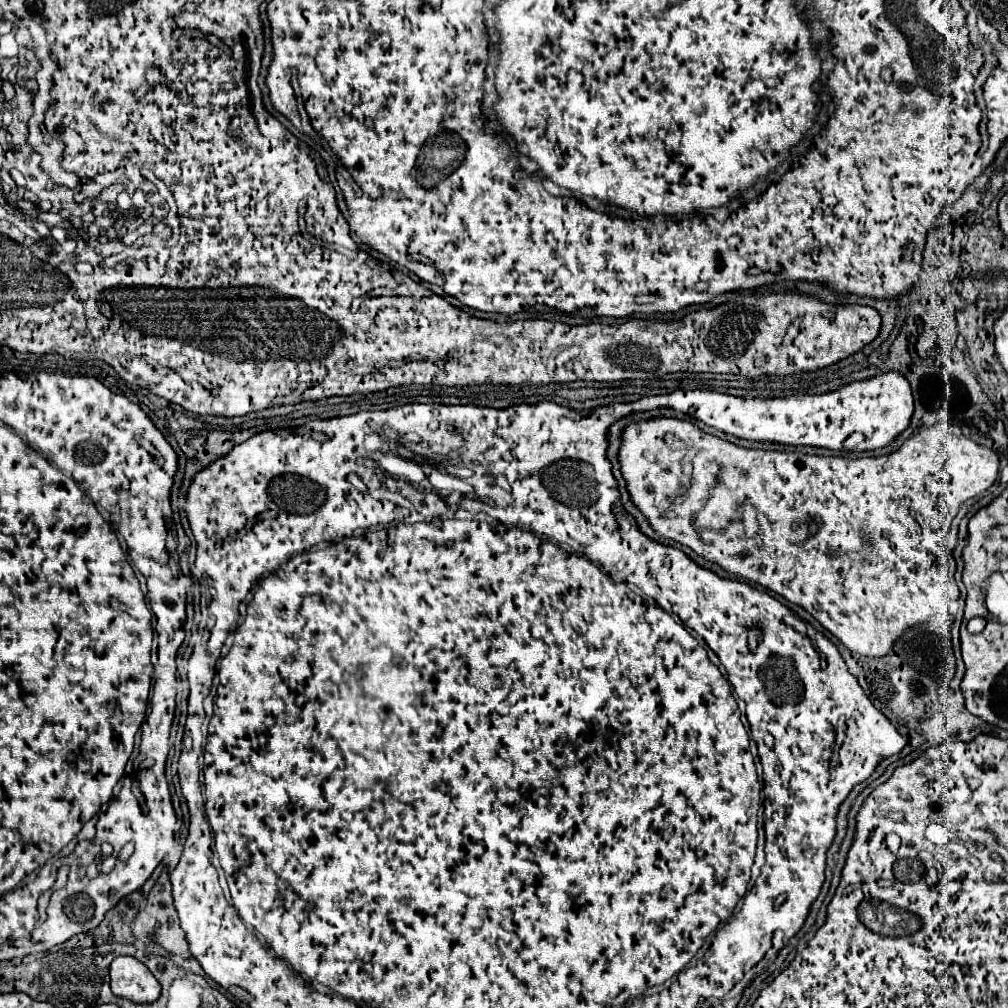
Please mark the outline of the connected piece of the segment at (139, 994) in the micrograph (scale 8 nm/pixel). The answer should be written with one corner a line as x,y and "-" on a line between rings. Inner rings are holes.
118,956
110,964
110,988
116,996
136,1004
150,1004
160,998
160,984
154,974
134,956

